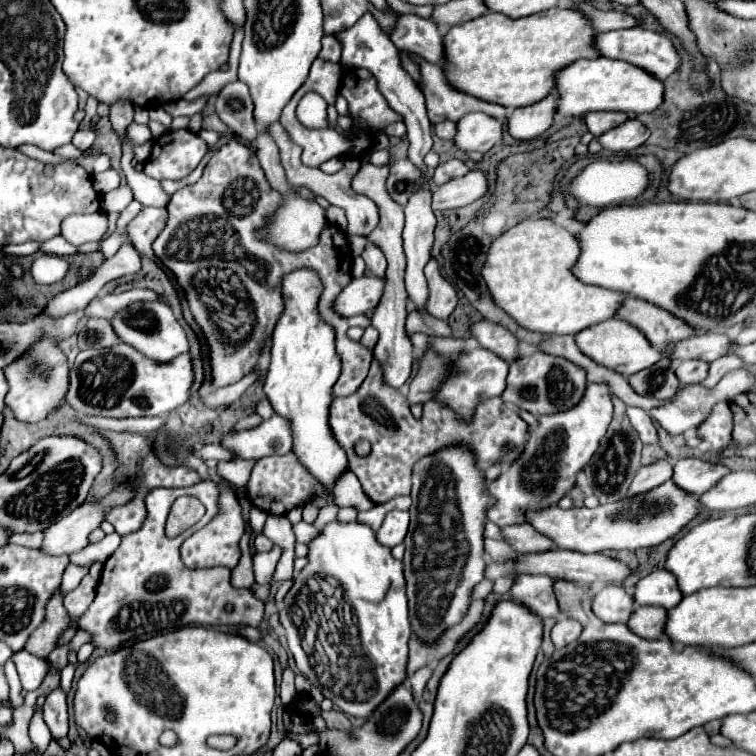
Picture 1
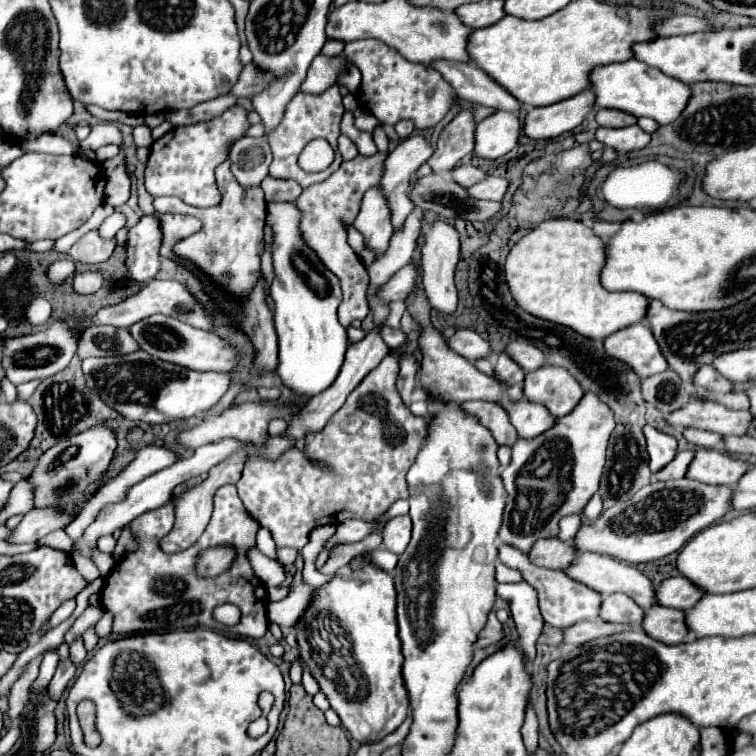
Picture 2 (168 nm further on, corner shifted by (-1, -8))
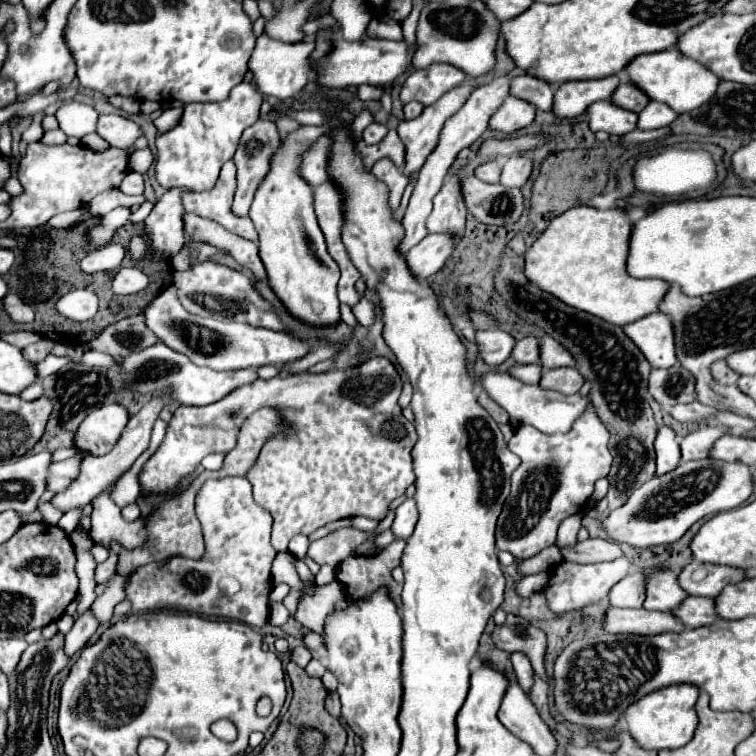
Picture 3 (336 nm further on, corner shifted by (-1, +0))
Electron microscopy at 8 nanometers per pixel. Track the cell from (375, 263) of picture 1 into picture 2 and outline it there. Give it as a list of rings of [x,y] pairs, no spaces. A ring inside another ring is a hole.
[[[378,187],[368,189],[368,193],[364,195],[360,213],[354,219],[354,227],[364,235],[364,243],[370,251],[374,251],[376,259],[386,253],[394,231],[390,225],[390,211],[386,199]]]

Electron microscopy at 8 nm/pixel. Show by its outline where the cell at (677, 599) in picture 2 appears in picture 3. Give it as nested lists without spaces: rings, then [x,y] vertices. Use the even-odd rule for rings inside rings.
[[[692,561],[680,573],[680,585],[688,593],[702,595],[702,597],[718,597],[726,585],[738,583],[742,579],[746,579],[744,569],[728,567],[728,565],[710,565],[700,561]],[[700,569],[706,569],[706,575],[702,579],[696,579],[696,573]]]

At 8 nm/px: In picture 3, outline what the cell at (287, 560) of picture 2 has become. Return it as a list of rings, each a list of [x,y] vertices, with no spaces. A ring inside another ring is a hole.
[[[298,535],[298,537],[294,537],[294,539],[290,541],[288,551],[290,551],[294,557],[304,559],[304,555],[306,555],[306,551],[308,551],[308,545],[310,545],[308,537],[306,537],[306,535]]]

